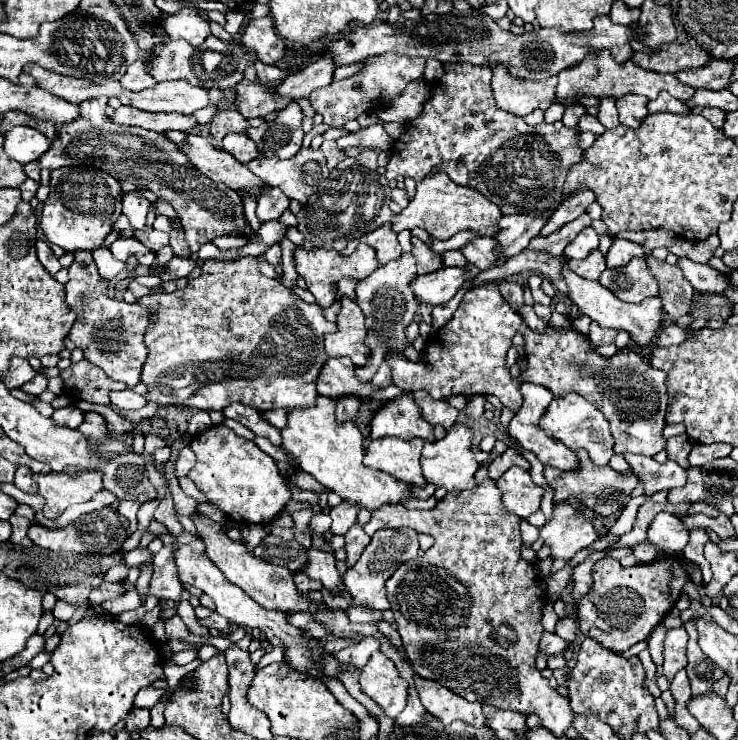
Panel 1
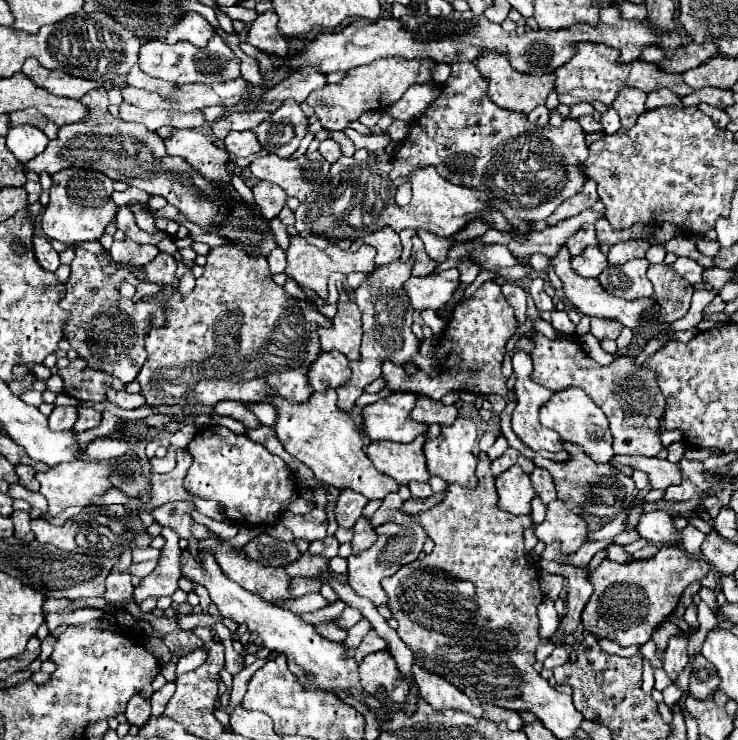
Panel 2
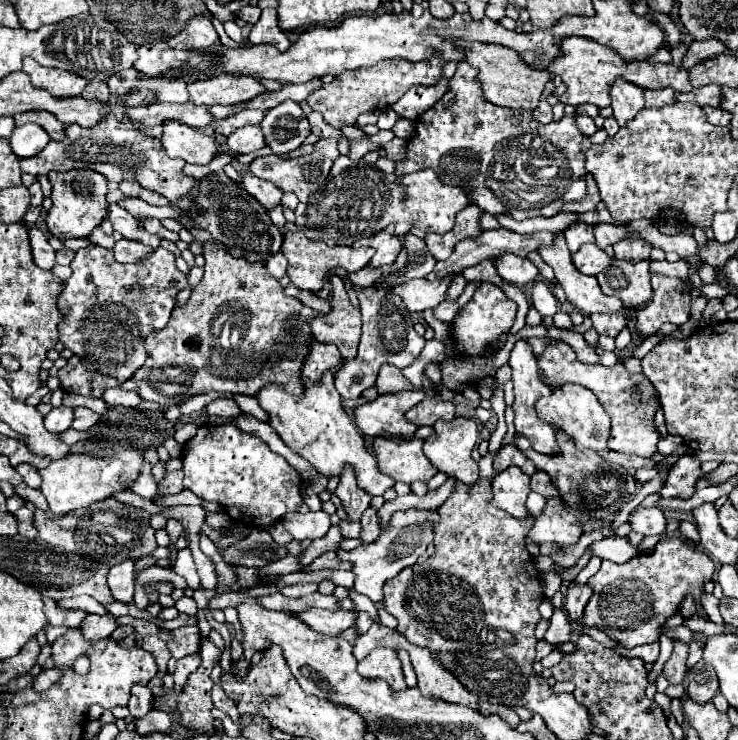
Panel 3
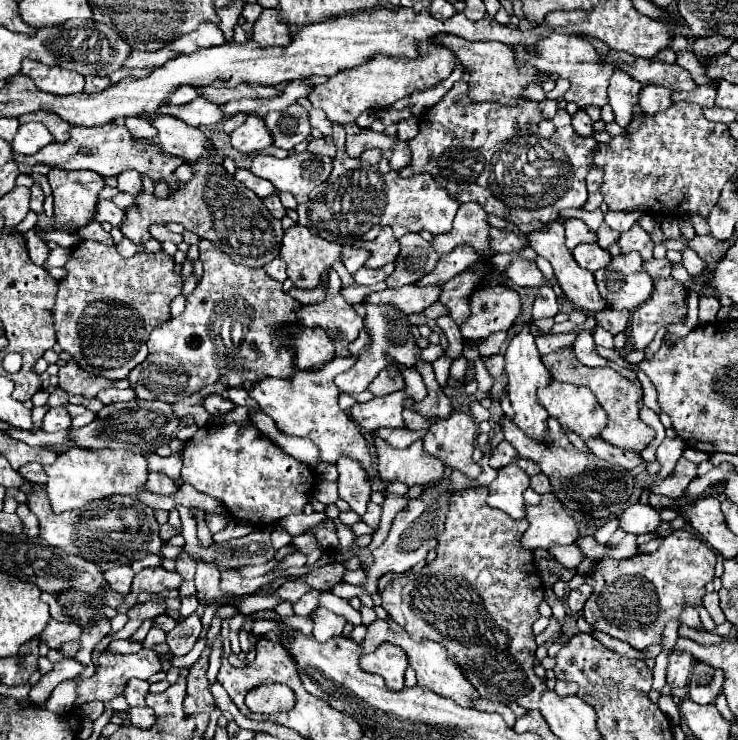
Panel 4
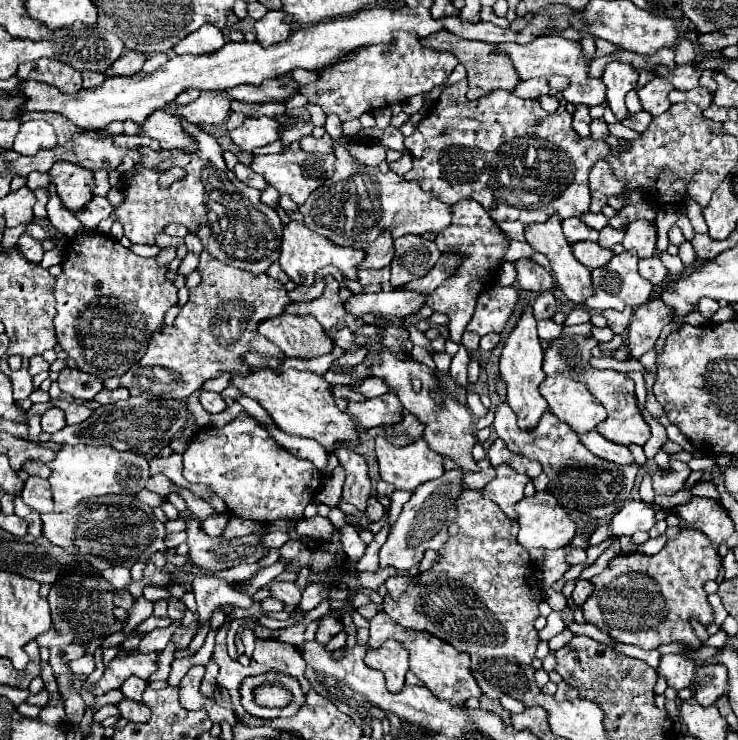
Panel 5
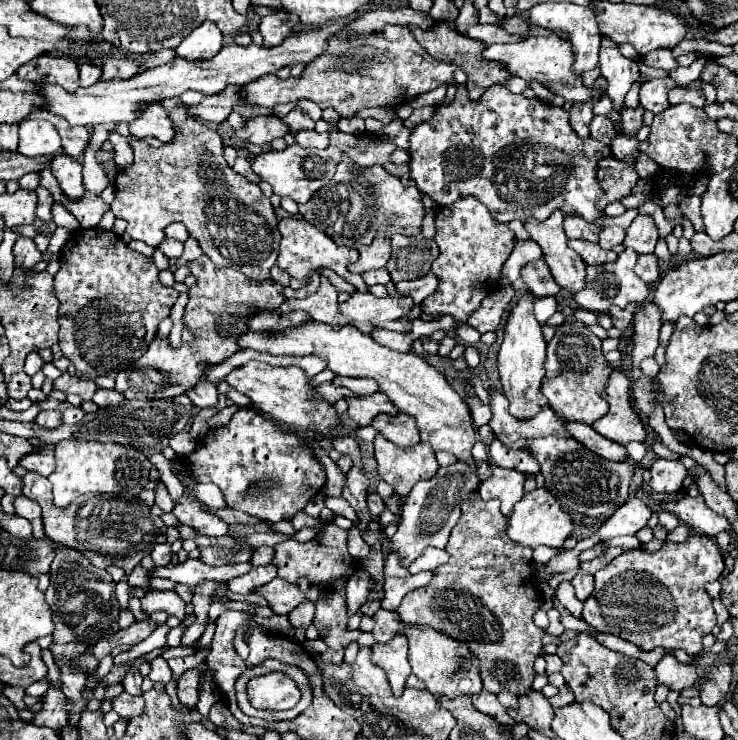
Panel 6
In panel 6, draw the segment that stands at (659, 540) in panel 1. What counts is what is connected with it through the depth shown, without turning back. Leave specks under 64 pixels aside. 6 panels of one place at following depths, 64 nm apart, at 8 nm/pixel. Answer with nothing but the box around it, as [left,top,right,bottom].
[596,498,652,540]

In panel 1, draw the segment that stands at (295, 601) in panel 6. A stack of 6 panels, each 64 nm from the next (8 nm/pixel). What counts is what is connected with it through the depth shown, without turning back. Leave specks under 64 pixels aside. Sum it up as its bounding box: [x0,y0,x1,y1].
[294,572,322,594]

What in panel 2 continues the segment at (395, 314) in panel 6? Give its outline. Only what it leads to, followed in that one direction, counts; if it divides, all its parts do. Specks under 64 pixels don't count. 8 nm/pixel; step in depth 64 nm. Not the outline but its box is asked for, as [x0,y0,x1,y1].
[402,270,460,312]

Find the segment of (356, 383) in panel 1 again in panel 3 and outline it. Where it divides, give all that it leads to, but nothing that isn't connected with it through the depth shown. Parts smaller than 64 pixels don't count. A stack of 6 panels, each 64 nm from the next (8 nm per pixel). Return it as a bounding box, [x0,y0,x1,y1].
[302,338,340,380]

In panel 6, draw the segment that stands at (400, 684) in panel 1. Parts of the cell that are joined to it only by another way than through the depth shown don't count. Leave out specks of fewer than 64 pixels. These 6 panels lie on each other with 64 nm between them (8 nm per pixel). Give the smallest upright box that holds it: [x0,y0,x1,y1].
[372,636,412,694]

